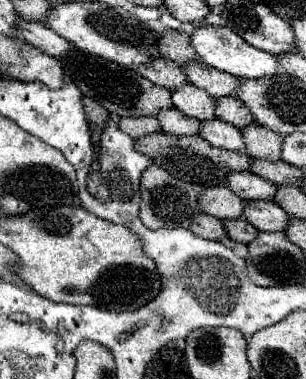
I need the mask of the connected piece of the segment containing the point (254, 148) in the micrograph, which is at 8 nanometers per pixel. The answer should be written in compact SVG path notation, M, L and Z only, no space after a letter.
M251 122L251 126L247 124L247 128L241 128L241 134L249 156L281 160L281 142L283 142L281 134L269 128L263 128L255 122Z

